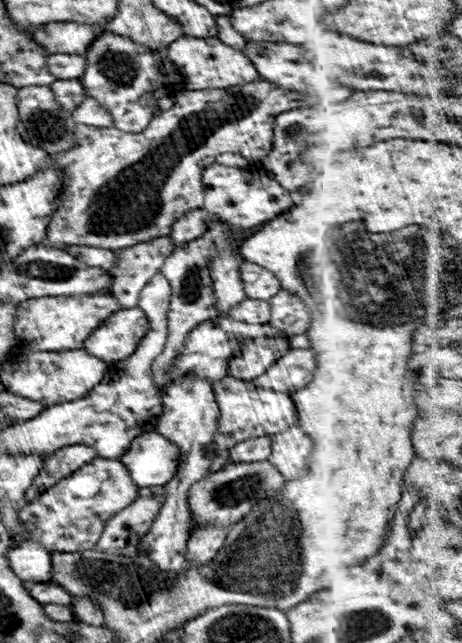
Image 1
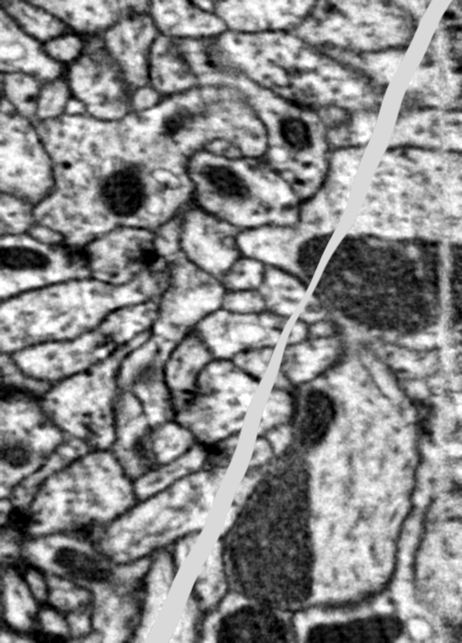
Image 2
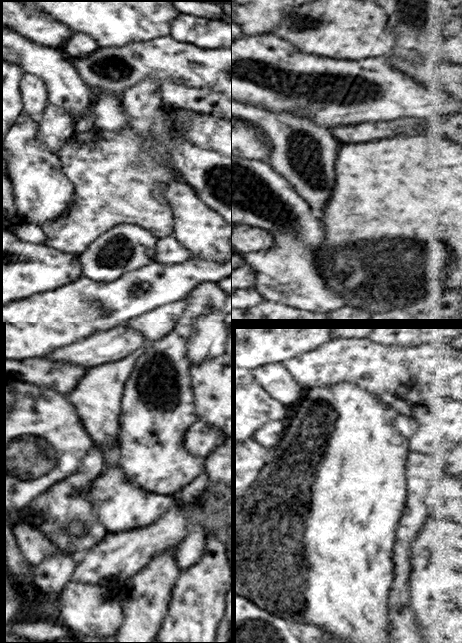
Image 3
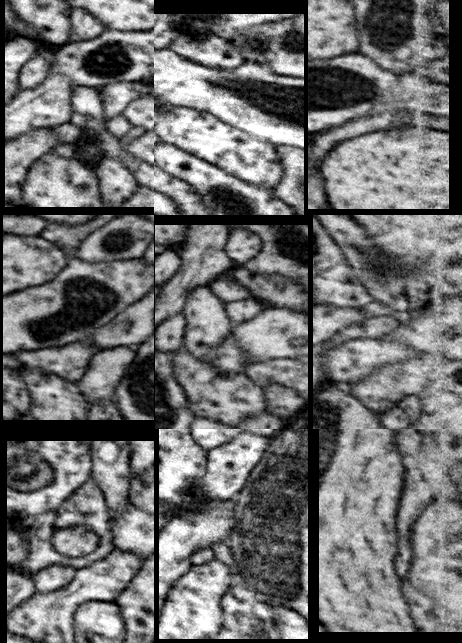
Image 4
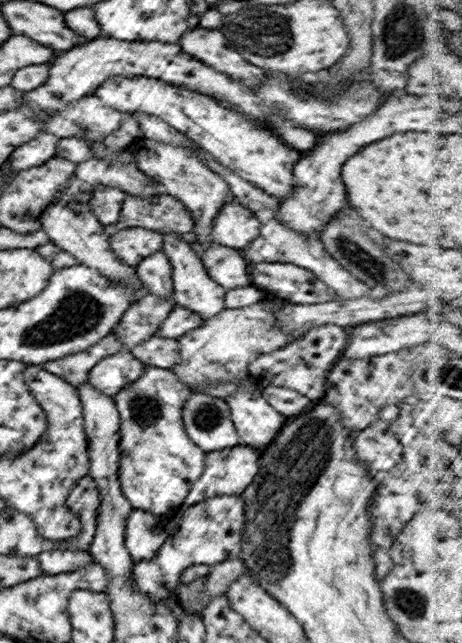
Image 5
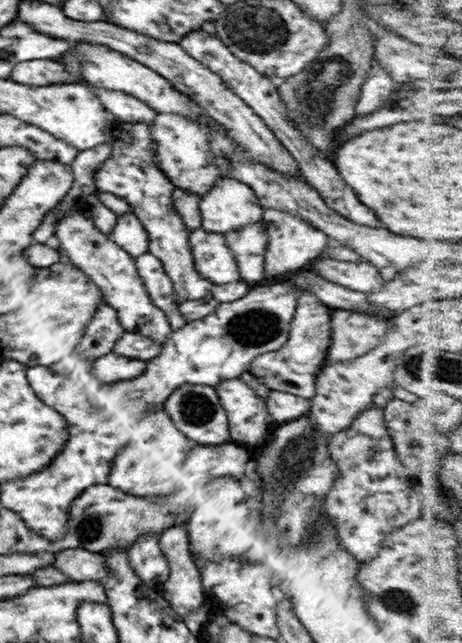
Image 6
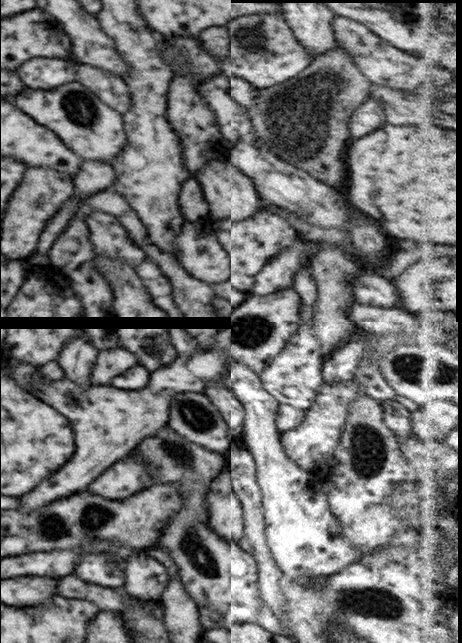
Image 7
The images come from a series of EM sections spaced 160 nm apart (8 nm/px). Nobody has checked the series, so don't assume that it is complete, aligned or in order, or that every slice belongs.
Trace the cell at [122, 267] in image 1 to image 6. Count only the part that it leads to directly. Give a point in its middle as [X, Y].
[129, 233]

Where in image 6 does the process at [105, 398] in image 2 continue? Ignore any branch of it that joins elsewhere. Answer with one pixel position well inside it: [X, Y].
[112, 368]

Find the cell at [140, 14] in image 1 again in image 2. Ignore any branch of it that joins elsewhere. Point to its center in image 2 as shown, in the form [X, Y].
[128, 41]

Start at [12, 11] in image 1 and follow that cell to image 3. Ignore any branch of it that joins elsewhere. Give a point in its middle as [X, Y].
[117, 15]

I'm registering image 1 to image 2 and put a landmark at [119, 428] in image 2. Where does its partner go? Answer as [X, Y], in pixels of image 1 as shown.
[129, 439]

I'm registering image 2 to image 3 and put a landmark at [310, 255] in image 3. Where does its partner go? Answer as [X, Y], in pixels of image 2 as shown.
[307, 257]

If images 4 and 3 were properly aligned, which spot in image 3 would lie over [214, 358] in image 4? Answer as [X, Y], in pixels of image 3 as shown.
[219, 347]

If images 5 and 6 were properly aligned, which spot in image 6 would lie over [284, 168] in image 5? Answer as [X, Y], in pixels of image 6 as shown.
[280, 163]

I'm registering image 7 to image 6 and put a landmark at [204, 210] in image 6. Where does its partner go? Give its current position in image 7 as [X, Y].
[208, 210]

